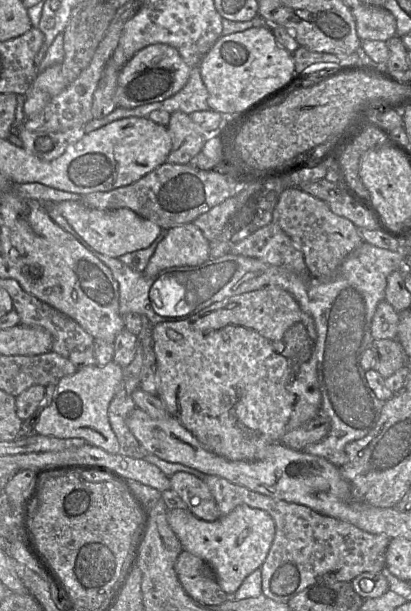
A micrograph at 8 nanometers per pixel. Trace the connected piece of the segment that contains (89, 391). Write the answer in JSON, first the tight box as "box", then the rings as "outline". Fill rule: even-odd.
{"box":[35,361,123,454],"outline":[[[114,361],[103,367],[97,364],[82,367],[75,374],[63,377],[57,384],[52,402],[41,412],[35,433],[59,439],[79,438],[108,453],[120,454],[120,444],[110,425],[108,409],[122,378],[123,368]]]}

